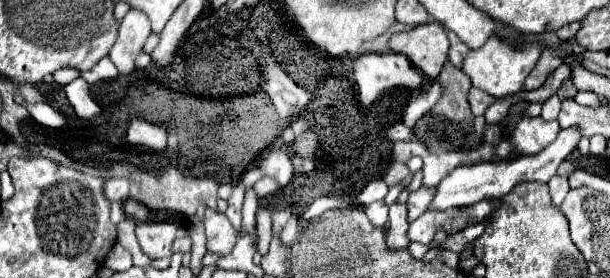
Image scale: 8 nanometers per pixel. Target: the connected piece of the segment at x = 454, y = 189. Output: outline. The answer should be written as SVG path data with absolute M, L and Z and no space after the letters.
M571 127L571 129L563 129L559 133L559 137L547 149L537 153L537 157L517 157L517 159L503 159L497 163L477 163L477 165L457 167L437 185L437 195L429 209L447 209L447 207L455 207L455 205L469 205L471 203L469 197L473 197L473 203L489 199L489 197L503 197L517 183L523 183L523 181L547 183L557 173L557 165L563 159L567 159L569 153L577 147L579 139L581 139L581 129Z

